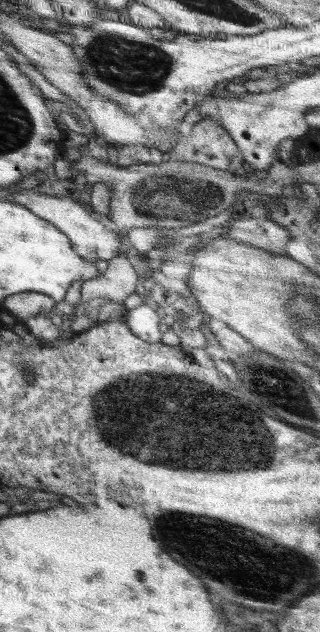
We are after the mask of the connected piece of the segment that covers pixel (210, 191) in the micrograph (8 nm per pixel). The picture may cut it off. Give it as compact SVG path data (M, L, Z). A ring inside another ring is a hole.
M84 155L70 167L70 171L75 177L79 174L86 176L91 185L105 183L111 186L110 219L119 227L121 236L134 227L177 229L193 226L231 208L240 191L254 189L253 179L183 161L120 168Z

